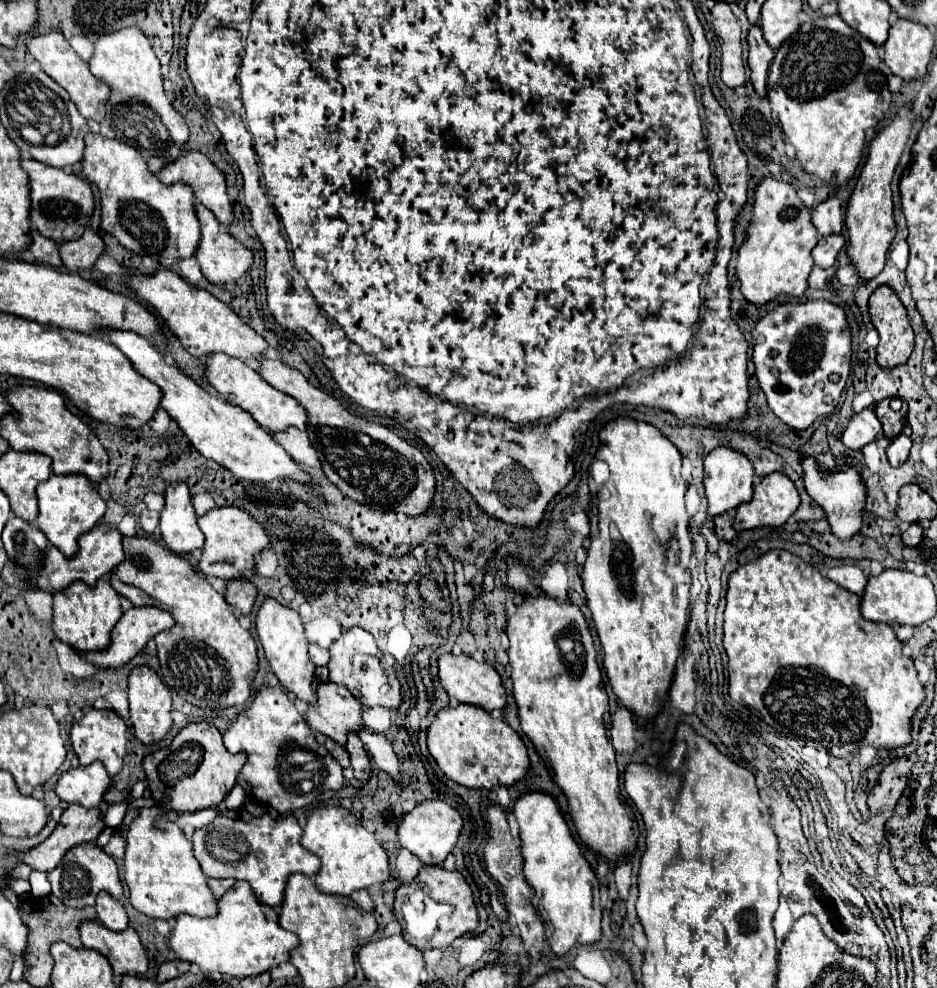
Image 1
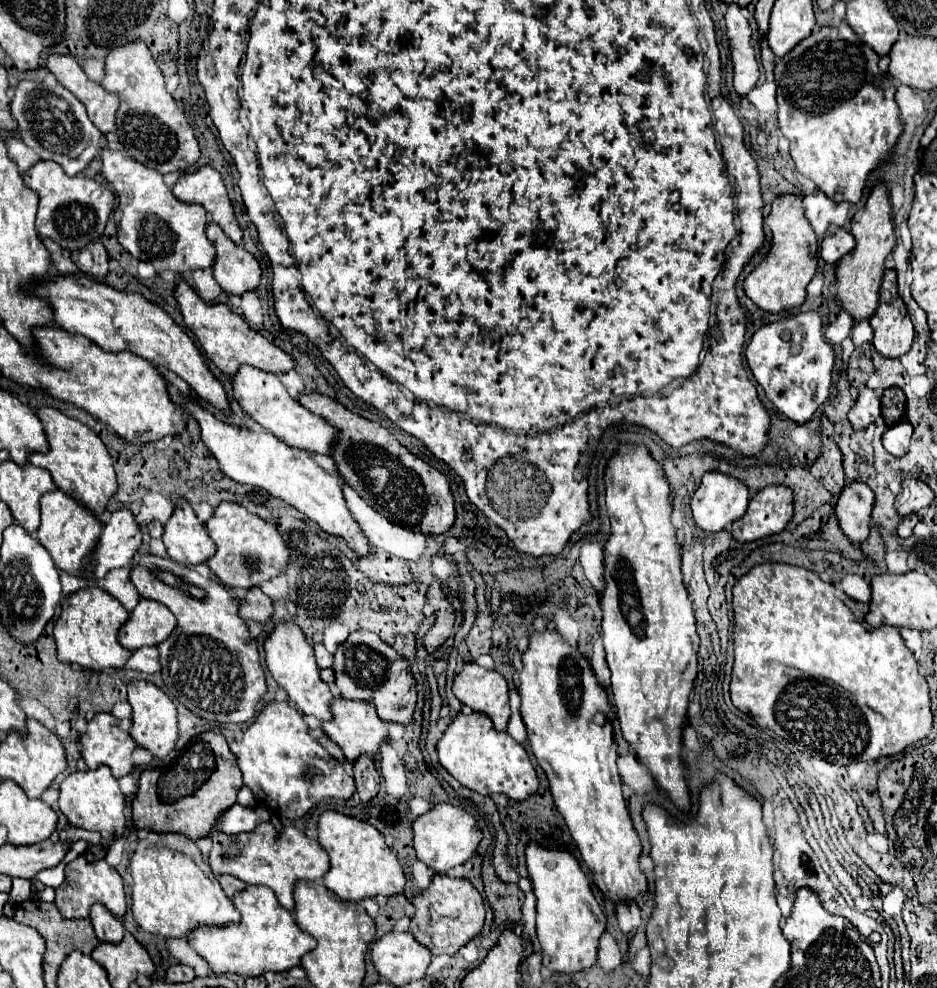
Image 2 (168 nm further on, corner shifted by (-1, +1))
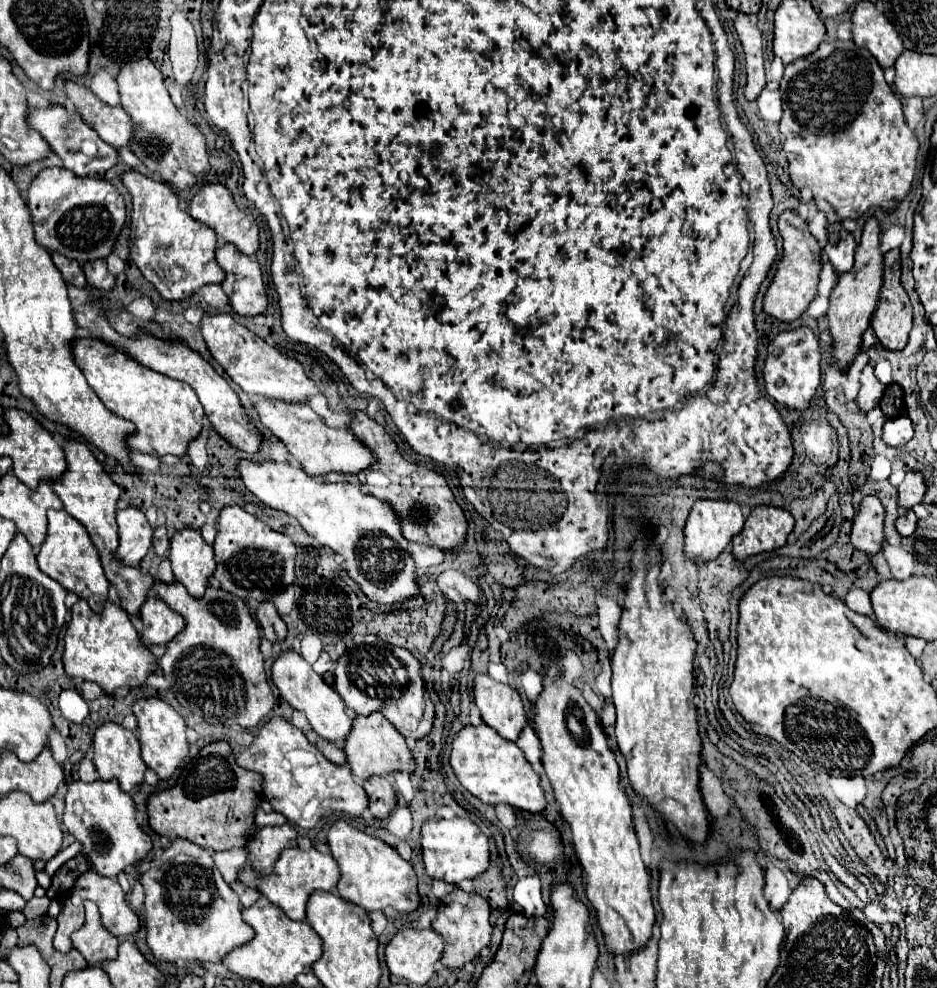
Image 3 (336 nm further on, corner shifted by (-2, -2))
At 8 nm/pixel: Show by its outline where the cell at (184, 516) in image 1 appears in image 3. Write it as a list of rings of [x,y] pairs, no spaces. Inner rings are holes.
[[[183,529],[171,539],[169,561],[175,581],[181,583],[189,595],[201,599],[205,595],[209,577],[215,571],[213,547],[203,541],[199,531]]]

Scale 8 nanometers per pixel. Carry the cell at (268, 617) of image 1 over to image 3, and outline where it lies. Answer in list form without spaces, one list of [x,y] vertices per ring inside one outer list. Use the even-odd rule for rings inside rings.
[[[281,653],[275,663],[273,663],[273,683],[275,687],[279,689],[279,695],[297,711],[303,711],[313,727],[313,731],[335,743],[335,741],[345,741],[345,737],[349,735],[351,731],[351,723],[353,719],[347,715],[345,711],[345,703],[343,699],[339,697],[339,693],[329,687],[325,683],[325,679],[321,675],[317,675],[313,671],[313,667],[297,653]]]

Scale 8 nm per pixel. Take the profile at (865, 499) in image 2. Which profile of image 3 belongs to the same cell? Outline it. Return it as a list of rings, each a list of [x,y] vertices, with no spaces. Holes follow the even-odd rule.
[[[877,497],[863,499],[853,519],[853,531],[851,531],[853,547],[867,555],[877,555],[885,541],[883,519],[885,519],[885,509],[881,501]]]

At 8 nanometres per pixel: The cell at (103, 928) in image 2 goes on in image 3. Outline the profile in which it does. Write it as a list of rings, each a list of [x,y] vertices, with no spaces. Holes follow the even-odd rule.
[[[87,901],[85,913],[87,913],[87,919],[83,927],[71,935],[71,941],[73,941],[73,947],[85,957],[87,967],[95,967],[107,959],[115,959],[119,939],[113,937],[109,931],[103,931],[95,903]]]

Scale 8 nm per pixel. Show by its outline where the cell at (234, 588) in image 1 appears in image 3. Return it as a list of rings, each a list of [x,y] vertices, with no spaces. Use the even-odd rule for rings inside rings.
[[[265,601],[259,605],[257,621],[259,621],[259,627],[263,629],[263,635],[267,641],[281,643],[287,637],[287,625],[279,617],[279,613],[271,601]]]

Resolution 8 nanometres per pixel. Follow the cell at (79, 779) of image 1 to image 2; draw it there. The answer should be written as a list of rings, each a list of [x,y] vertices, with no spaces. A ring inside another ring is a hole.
[[[100,766],[96,770],[72,772],[68,778],[64,778],[64,782],[60,784],[58,804],[72,826],[84,830],[98,830],[102,834],[104,846],[110,846],[124,832],[124,824],[126,824],[124,796],[118,788],[118,780],[112,776],[108,766]]]

